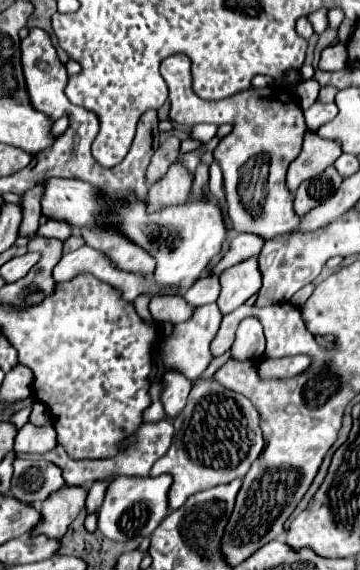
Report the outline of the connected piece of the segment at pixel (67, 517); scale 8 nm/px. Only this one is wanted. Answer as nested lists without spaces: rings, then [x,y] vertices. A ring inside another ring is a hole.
[[[63,487],[53,497],[45,499],[41,503],[41,521],[33,527],[29,533],[31,537],[45,535],[47,539],[61,541],[67,527],[73,523],[73,519],[79,515],[79,511],[85,505],[87,487]]]

